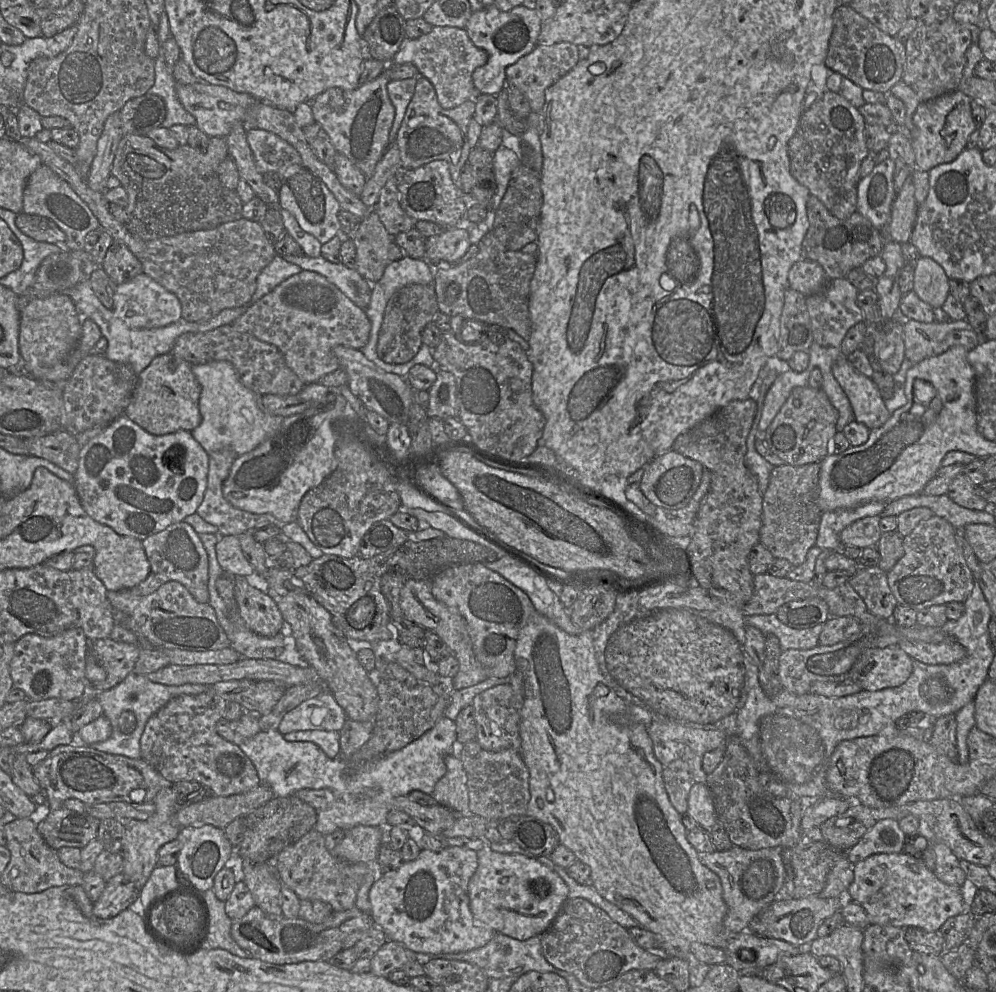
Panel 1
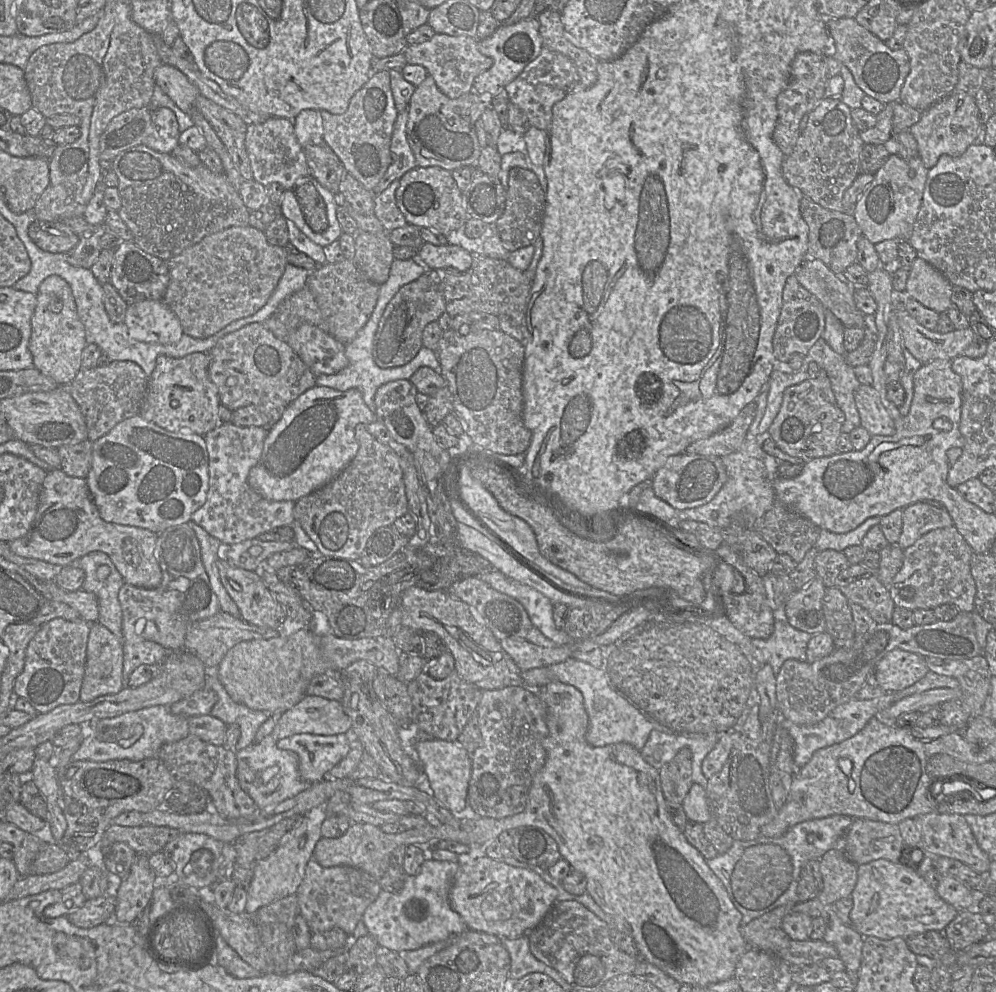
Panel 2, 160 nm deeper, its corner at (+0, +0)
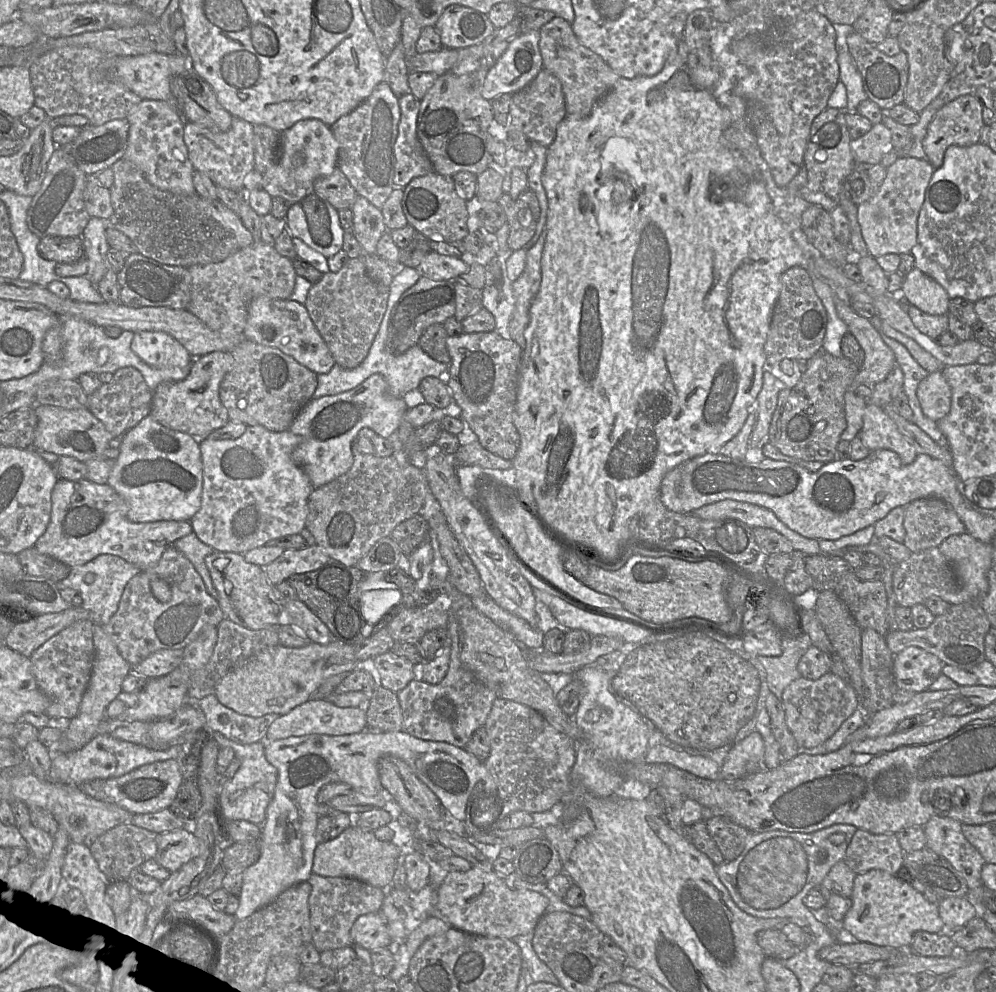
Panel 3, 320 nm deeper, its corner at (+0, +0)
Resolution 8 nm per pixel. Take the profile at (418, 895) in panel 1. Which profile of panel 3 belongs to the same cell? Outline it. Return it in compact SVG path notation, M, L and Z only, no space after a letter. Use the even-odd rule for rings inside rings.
M380 911L357 918L350 930L350 935L352 944L368 951L388 948L392 945L386 919Z

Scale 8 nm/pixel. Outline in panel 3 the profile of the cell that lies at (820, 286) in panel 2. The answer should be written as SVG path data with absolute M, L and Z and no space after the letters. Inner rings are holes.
M836 293L835 307L838 316L848 326L849 333L857 339L864 351L864 361L848 390L855 390L862 384L874 386L878 382L886 380L888 374L897 363L893 351L883 342L870 320L860 316L852 309L848 296L844 296L842 293Z

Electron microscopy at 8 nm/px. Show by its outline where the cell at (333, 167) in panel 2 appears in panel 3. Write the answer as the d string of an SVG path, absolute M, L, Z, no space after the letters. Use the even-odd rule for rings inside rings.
M338 166L330 175L314 181L313 192L336 210L351 209L357 197L356 191Z

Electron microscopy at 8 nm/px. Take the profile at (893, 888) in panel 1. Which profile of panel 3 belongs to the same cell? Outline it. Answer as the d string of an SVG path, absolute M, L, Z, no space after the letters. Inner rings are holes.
M873 869L857 874L851 899L852 906L842 920L842 927L858 942L895 950L909 950L916 932L946 931L945 924L939 915L938 905L930 903L910 883L885 871Z

